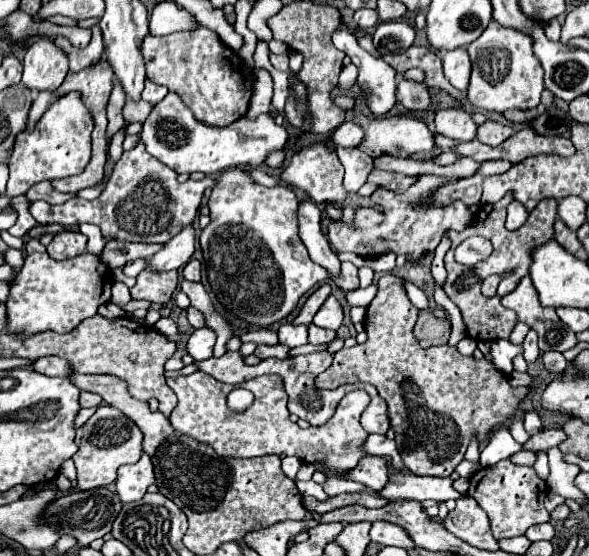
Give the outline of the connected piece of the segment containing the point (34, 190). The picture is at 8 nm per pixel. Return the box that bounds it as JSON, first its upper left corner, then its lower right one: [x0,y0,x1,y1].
[26,181,74,204]

